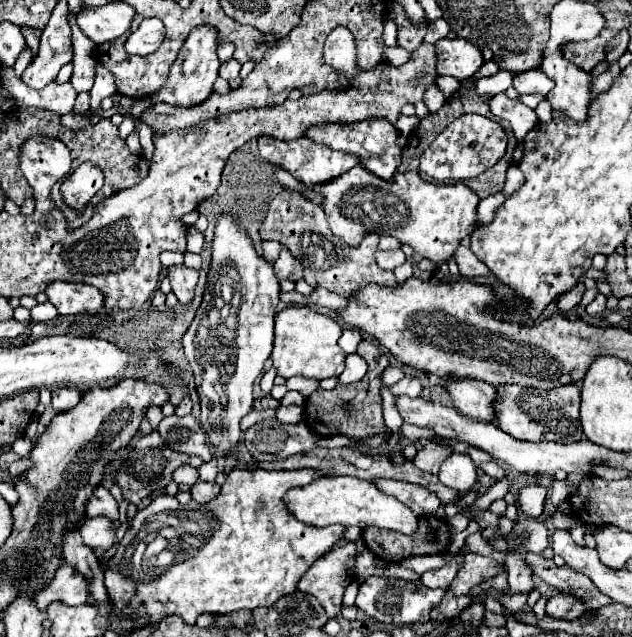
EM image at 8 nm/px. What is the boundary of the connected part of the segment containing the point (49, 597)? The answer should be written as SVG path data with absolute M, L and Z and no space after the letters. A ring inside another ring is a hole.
M61 565L57 569L53 581L49 581L49 585L45 585L45 589L41 589L35 595L35 605L39 611L43 611L53 601L61 601L61 603L71 605L71 607L89 603L85 577L77 575L77 571L73 567Z

